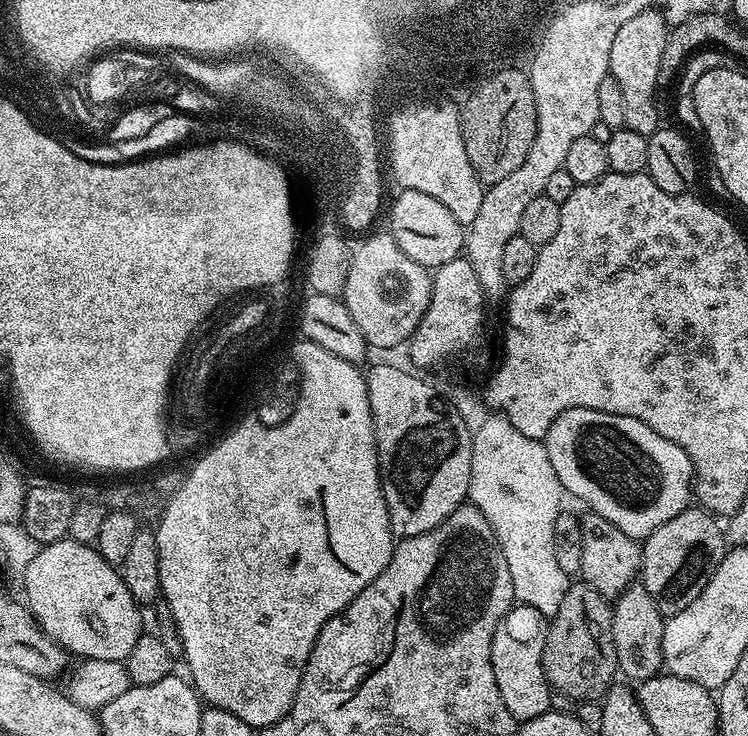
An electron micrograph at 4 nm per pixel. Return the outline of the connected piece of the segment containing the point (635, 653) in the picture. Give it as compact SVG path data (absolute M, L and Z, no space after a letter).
M634 582L621 596L615 597L612 604L612 629L614 630L614 650L619 671L624 672L633 682L649 680L651 676L661 675L665 667L663 660L663 632L666 617L660 613L654 598L646 590L642 582Z

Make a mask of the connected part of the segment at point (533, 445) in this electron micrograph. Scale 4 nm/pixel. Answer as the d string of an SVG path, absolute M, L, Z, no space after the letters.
M503 415L489 416L489 420L475 425L472 434L468 500L484 515L486 522L490 522L498 538L506 566L510 566L510 582L514 582L516 600L534 606L544 617L551 618L558 614L558 606L562 606L562 598L570 583L570 576L562 572L555 558L555 520L562 511L562 489L558 474L554 474L554 466L550 466L550 454L546 454L541 441L526 438L526 434L512 426Z

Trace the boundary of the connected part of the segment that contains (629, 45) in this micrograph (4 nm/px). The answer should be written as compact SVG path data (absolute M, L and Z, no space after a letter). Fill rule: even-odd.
M655 7L642 14L634 14L622 30L614 34L614 46L610 46L609 73L622 86L622 102L626 102L624 127L650 137L661 127L660 112L656 109L656 87L661 83L658 70L662 62L662 50L666 50L670 26Z

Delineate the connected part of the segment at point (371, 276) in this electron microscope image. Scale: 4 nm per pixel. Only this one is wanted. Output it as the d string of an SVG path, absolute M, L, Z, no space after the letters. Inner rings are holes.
M387 231L364 240L353 247L350 274L346 274L346 286L342 299L350 318L358 322L358 330L373 349L396 348L414 334L432 293L429 269L418 266L414 258L406 258L398 242Z

